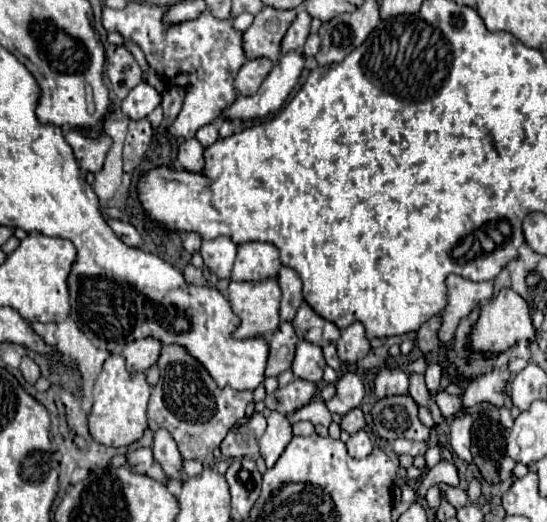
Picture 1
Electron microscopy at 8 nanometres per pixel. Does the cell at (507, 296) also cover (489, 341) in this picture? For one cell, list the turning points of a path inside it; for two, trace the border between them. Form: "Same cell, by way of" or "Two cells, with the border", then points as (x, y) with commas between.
Same cell, by way of (508, 319)

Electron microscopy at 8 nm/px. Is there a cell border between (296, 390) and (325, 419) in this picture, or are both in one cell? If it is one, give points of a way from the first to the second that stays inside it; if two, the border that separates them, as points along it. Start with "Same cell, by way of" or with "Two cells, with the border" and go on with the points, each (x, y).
Two cells, with the border (289, 417), (295, 411), (298, 411), (301, 407), (304, 407), (307, 403), (309, 403), (309, 401), (312, 401), (314, 399)

